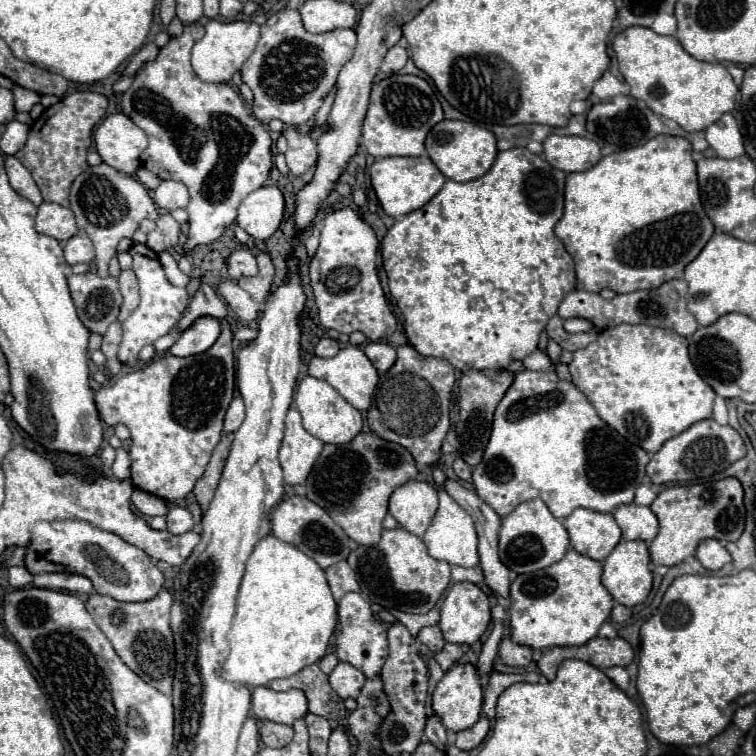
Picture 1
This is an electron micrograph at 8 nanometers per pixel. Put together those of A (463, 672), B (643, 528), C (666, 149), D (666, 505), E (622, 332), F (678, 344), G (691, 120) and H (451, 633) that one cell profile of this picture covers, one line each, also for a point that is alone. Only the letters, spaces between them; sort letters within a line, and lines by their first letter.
A
B
C
D
E F
G
H

